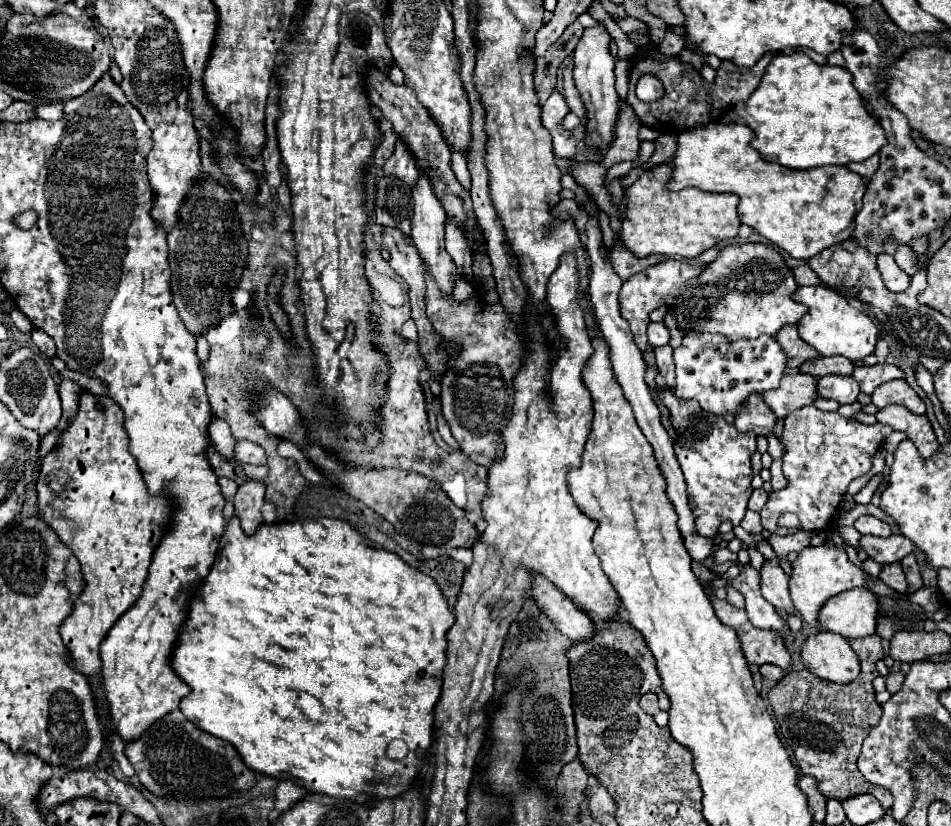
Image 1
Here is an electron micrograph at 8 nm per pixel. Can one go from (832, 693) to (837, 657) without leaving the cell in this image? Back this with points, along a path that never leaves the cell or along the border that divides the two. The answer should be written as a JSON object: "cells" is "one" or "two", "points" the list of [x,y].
{"cells":"two","points":[[815,676],[818,676],[818,678],[821,678],[822,680],[829,680],[830,682],[835,682],[836,684],[841,685],[852,683],[854,680]]}

